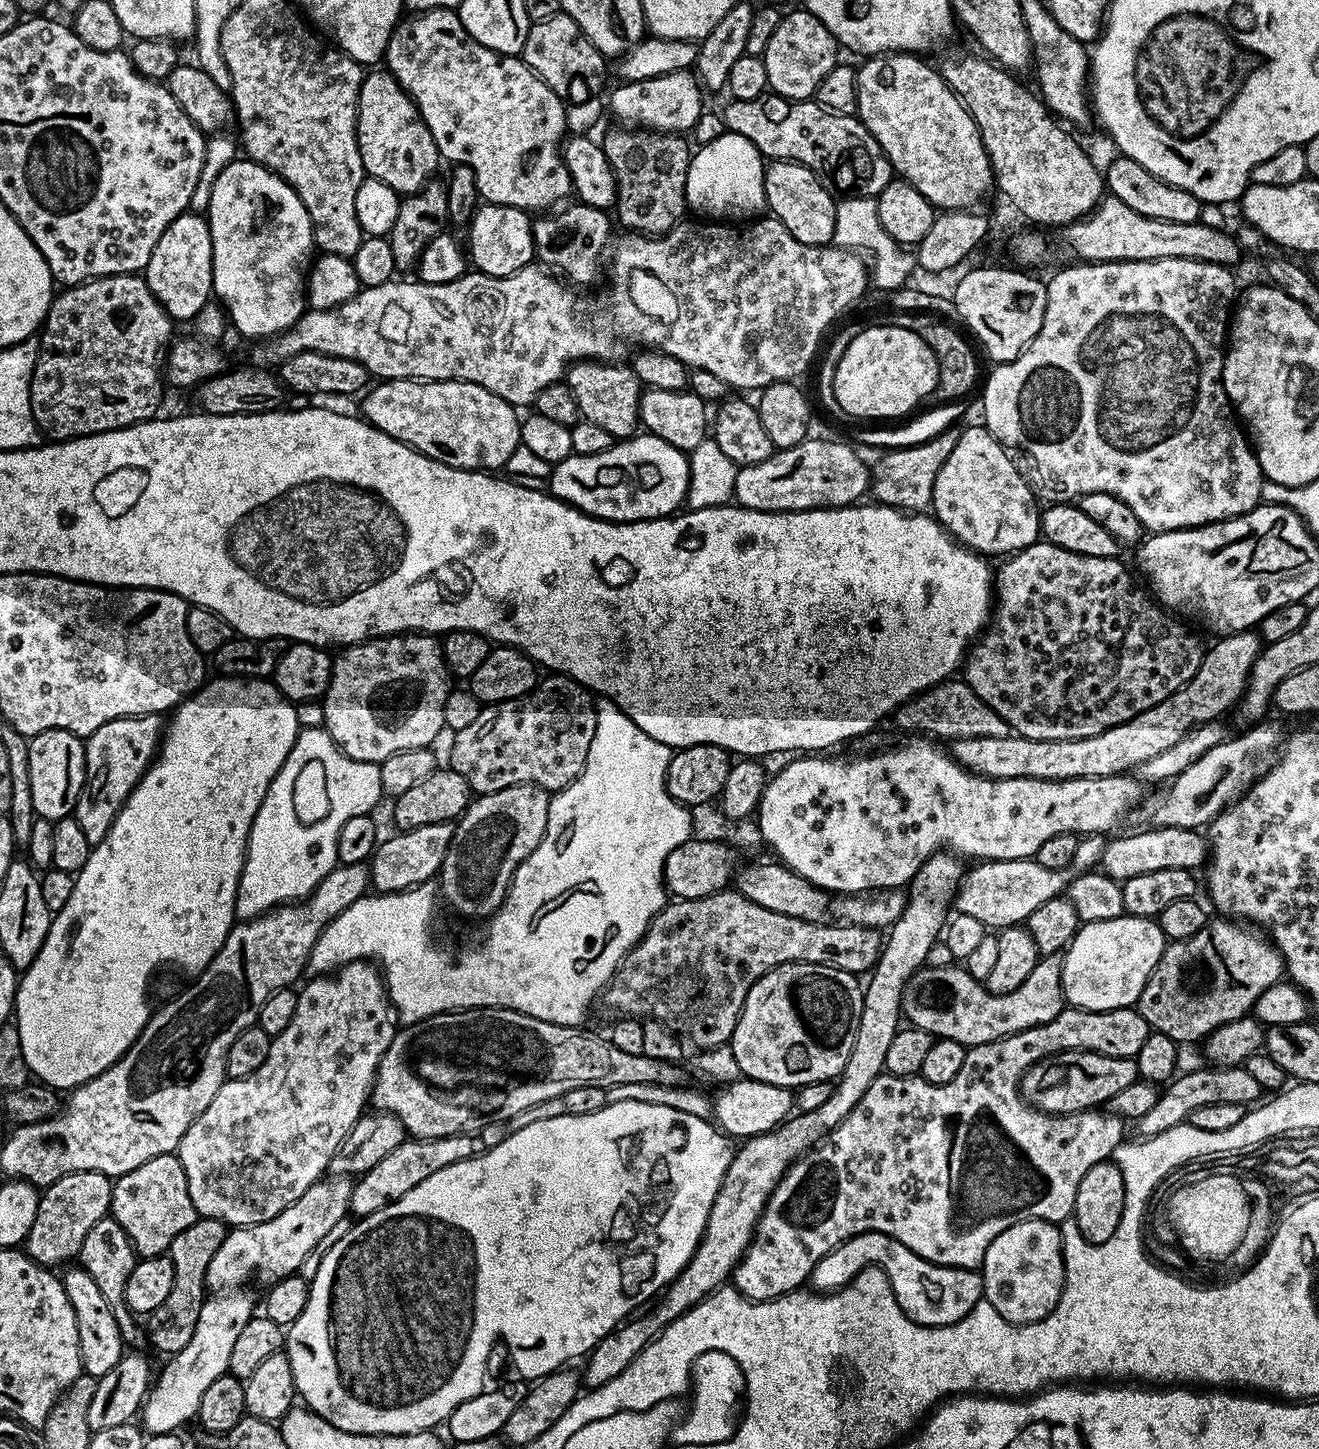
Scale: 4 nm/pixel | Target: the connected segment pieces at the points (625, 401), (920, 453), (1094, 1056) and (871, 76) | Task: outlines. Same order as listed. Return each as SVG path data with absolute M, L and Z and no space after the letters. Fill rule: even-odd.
M586 360L569 367L566 373L568 389L578 402L583 419L602 426L613 438L631 438L637 435L640 419L642 385L635 370L624 362L597 362Z
M953 426L942 434L938 434L933 440L927 440L925 444L914 444L910 448L898 448L888 450L875 465L870 468L870 492L879 503L899 508L905 512L920 514L932 503L932 491L934 490L934 478L938 470L950 458L950 450L958 446L958 438L961 429Z
M1056 1052L1042 1058L1024 1072L1021 1080L1021 1096L1032 1107L1052 1115L1068 1115L1089 1111L1102 1102L1110 1102L1121 1090L1140 1077L1139 1068L1131 1056L1111 1056L1101 1052Z
M894 52L891 54L876 54L868 60L864 65L856 68L856 85L858 86L858 98L856 99L856 110L858 118L866 126L866 130L870 130L870 134L878 142L878 146L886 154L886 158L892 163L892 171L897 177L903 178L914 186L914 190L918 190L918 194L922 194L922 198L926 198L933 209L936 210L953 210L965 209L972 210L977 207L976 203L987 194L993 191L994 177L992 175L992 163L986 154L986 146L982 146L982 138L978 126L974 122L972 115L964 109L964 104L957 96L948 88L948 83L940 76L939 71L935 67L932 68L927 64L927 59L921 58L916 54L907 52Z

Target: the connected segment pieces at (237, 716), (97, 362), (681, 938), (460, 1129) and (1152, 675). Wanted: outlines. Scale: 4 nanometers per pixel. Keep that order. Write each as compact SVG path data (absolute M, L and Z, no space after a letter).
M220 676L215 679L209 679L191 696L176 705L171 713L172 720L170 716L164 729L156 759L148 767L146 774L122 806L122 810L118 810L106 838L94 845L91 854L86 858L86 866L82 866L82 870L75 873L74 894L70 894L70 902L66 902L66 906L62 906L62 910L53 915L46 942L42 942L42 950L38 950L38 958L34 958L34 962L29 968L23 969L19 977L14 1023L22 1038L22 1054L26 1058L29 1073L49 1088L79 1088L81 1084L92 1080L114 1062L118 1062L118 1058L126 1054L126 1050L138 1038L148 1021L148 976L154 975L156 968L162 967L163 964L177 964L184 972L198 974L216 957L216 952L226 942L237 923L236 895L244 869L244 857L248 854L248 835L266 798L270 782L276 777L278 770L282 770L294 746L298 725L292 701L276 689L275 683L267 679L245 680L242 676Z
M127 272L117 276L98 276L95 280L86 280L82 284L74 284L57 291L52 297L52 304L48 307L42 331L39 333L40 355L36 358L34 374L30 382L30 410L37 429L44 432L49 441L77 440L80 436L93 436L99 432L109 432L119 428L129 428L131 424L139 424L141 420L150 420L157 415L160 403L164 400L166 380L162 375L162 354L167 353L173 343L172 327L174 321L164 307L154 298L150 286L143 275Z
M735 890L715 892L693 900L673 899L665 903L642 939L632 946L624 961L616 967L606 989L608 1004L624 1018L657 1020L700 1048L720 1048L723 1044L725 1047L738 1026L746 994L750 994L754 982L770 970L783 964L817 964L853 974L871 973L880 957L881 929L832 923L810 922L790 918L790 914L777 914L774 910L766 910L766 906L758 906L758 902L750 902L750 898Z
M462 1008L458 1012L443 1012L437 1016L431 1016L426 1018L422 1024L409 1024L401 1027L393 1035L386 1054L382 1056L380 1065L376 1068L376 1080L372 1083L370 1104L373 1109L394 1114L398 1118L398 1122L402 1122L405 1133L409 1137L417 1140L433 1140L447 1136L478 1134L487 1124L505 1122L513 1118L514 1114L519 1114L522 1110L546 1102L548 1099L559 1100L561 1096L578 1086L589 1084L608 1089L615 1084L625 1086L631 1083L653 1083L654 1086L681 1087L685 1083L684 1072L678 1065L671 1064L668 1060L659 1060L658 1057L651 1056L651 1054L622 1054L622 1050L618 1050L618 1046L614 1046L611 1038L591 1032L588 1026L546 1022L542 1018L534 1018L530 1014L522 1014L509 1008Z
M1037 542L1029 548L1023 548L1021 552L1009 555L1003 561L1005 564L1000 569L998 567L995 569L994 611L991 613L990 623L969 647L962 661L962 679L972 687L974 694L978 694L978 698L982 698L982 702L986 702L986 706L1002 714L1002 718L1015 735L1025 736L1031 740L1073 740L1097 736L1114 726L1130 722L1130 718L1142 714L1142 710L1150 710L1150 706L1158 706L1158 702L1170 698L1170 694L1174 694L1183 684L1188 684L1190 678L1194 678L1198 666L1204 661L1206 644L1184 625L1187 623L1183 619L1165 611L1145 591L1141 581L1128 573L1128 568L1122 561L1123 559L1114 556L1090 558L1074 554L1070 550L1062 550L1047 542Z

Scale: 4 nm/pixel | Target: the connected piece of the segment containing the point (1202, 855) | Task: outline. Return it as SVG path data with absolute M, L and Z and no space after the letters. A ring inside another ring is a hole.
M1149 827L1144 831L1148 832L1132 832L1117 840L1109 839L1104 846L1103 871L1123 882L1134 878L1134 874L1146 874L1150 870L1196 870L1209 859L1207 839L1195 828Z

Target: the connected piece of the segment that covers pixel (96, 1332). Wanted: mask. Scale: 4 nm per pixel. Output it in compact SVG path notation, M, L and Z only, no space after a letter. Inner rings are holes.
M72 1267L67 1269L68 1273L63 1273L62 1283L66 1290L66 1298L70 1298L70 1306L74 1310L74 1322L78 1326L80 1367L87 1375L99 1378L110 1374L110 1370L118 1366L120 1359L126 1355L126 1345L118 1330L118 1322L114 1322L110 1302L106 1302L102 1290L98 1290L94 1278L90 1278L90 1274L86 1274L84 1268Z

